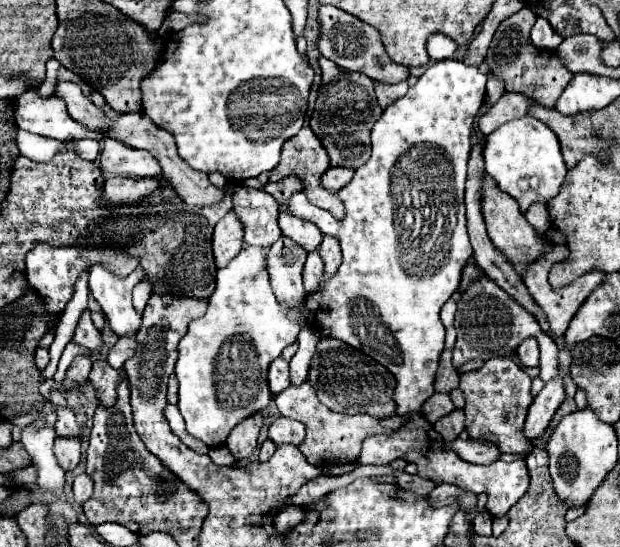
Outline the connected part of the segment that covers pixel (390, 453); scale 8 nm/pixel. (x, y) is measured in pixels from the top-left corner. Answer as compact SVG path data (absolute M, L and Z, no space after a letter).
M445 59L445 61L439 61L435 65L431 65L417 81L417 85L409 87L409 93L395 101L391 107L387 107L381 115L381 119L375 123L373 127L373 133L371 133L371 143L373 143L373 153L371 153L371 159L355 169L355 177L351 179L349 185L345 185L341 191L339 191L339 197L341 201L345 203L345 209L347 209L347 215L345 219L337 221L329 211L323 211L315 205L311 205L305 197L305 193L295 193L289 203L285 203L281 209L285 209L287 213L293 213L295 217L299 219L305 219L305 221L311 221L315 223L323 235L331 235L335 237L339 243L341 243L341 251L343 251L343 263L339 267L339 271L333 275L333 279L327 281L327 285L323 289L319 289L317 293L313 295L305 295L303 303L297 307L297 309L287 309L283 305L279 305L279 301L275 299L273 291L271 291L271 283L269 283L269 273L267 273L266 266L266 250L257 247L247 245L241 249L241 253L225 267L225 269L219 269L217 271L217 287L215 287L215 293L207 299L209 307L207 307L207 313L201 317L201 319L195 319L189 323L189 331L185 333L185 337L179 341L179 359L177 359L177 367L175 367L175 375L179 379L179 411L185 419L187 433L203 441L205 445L209 447L219 447L225 443L227 435L231 433L231 429L241 423L243 419L247 419L249 415L253 415L255 411L261 411L263 407L267 407L267 403L271 401L271 393L269 393L269 387L267 387L267 367L271 365L271 361L275 357L281 355L281 351L291 345L299 331L305 327L305 325L311 325L315 329L331 329L331 337L335 339L341 339L345 341L347 345L367 353L369 357L373 357L377 363L385 365L393 375L395 375L395 381L397 381L397 387L395 387L395 393L393 393L393 401L397 403L397 413L407 417L407 425L403 425L401 429L393 431L393 435L373 435L373 437L367 437L363 441L363 449L361 449L361 457L359 461L355 463L347 463L347 465L341 465L341 467L331 467L327 469L329 475L343 475L343 473L349 473L353 469L357 469L359 465L387 465L395 459L405 459L407 463L415 463L417 465L417 475L421 475L423 479L431 479L435 485L437 483L453 483L461 489L467 489L475 495L481 495L481 493L487 493L487 511L493 515L493 517L505 517L507 511L523 497L523 493L527 491L529 487L529 473L527 473L527 465L523 459L519 461L513 461L513 463L505 463L505 461L495 461L493 465L473 465L473 463L465 463L459 455L455 455L453 449L447 449L445 447L445 441L443 437L439 437L439 433L433 429L433 425L423 417L423 403L433 395L433 381L435 381L435 373L437 373L437 365L439 365L439 359L441 359L441 353L443 353L443 347L445 347L445 327L443 323L439 321L439 311L443 307L443 303L459 289L459 283L461 283L461 273L463 273L463 265L467 265L467 261L473 257L473 249L471 249L471 243L469 243L469 235L467 235L467 219L465 219L465 201L463 201L463 193L465 193L465 179L467 179L467 157L471 153L471 133L473 133L473 119L479 111L479 107L483 105L483 99L485 99L485 83L487 83L487 75L483 75L477 67L469 67L461 61L453 61L453 59Z

